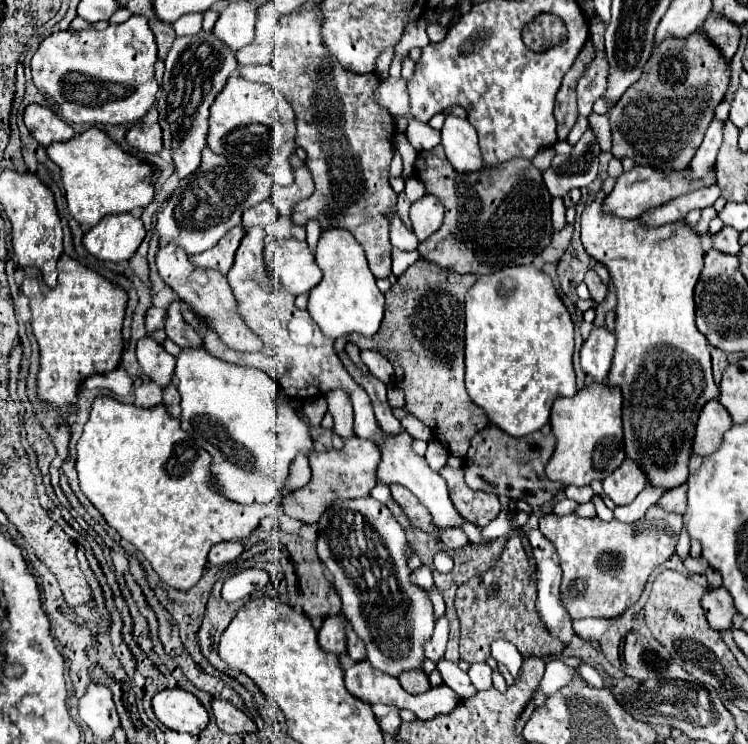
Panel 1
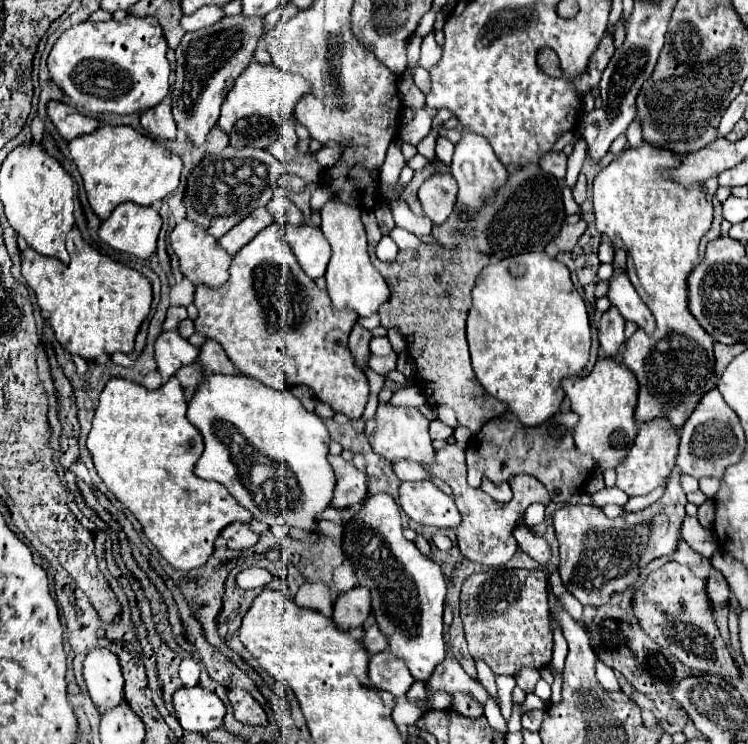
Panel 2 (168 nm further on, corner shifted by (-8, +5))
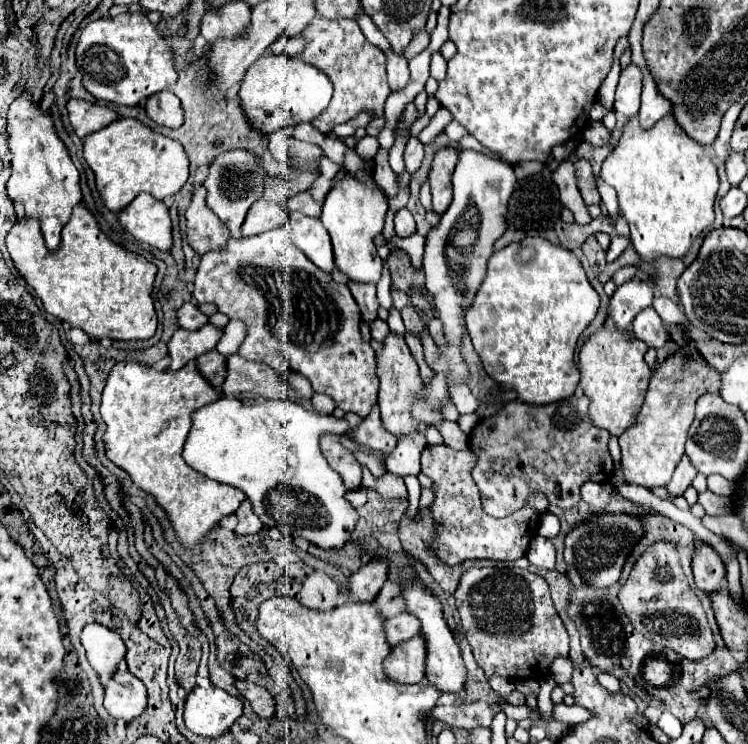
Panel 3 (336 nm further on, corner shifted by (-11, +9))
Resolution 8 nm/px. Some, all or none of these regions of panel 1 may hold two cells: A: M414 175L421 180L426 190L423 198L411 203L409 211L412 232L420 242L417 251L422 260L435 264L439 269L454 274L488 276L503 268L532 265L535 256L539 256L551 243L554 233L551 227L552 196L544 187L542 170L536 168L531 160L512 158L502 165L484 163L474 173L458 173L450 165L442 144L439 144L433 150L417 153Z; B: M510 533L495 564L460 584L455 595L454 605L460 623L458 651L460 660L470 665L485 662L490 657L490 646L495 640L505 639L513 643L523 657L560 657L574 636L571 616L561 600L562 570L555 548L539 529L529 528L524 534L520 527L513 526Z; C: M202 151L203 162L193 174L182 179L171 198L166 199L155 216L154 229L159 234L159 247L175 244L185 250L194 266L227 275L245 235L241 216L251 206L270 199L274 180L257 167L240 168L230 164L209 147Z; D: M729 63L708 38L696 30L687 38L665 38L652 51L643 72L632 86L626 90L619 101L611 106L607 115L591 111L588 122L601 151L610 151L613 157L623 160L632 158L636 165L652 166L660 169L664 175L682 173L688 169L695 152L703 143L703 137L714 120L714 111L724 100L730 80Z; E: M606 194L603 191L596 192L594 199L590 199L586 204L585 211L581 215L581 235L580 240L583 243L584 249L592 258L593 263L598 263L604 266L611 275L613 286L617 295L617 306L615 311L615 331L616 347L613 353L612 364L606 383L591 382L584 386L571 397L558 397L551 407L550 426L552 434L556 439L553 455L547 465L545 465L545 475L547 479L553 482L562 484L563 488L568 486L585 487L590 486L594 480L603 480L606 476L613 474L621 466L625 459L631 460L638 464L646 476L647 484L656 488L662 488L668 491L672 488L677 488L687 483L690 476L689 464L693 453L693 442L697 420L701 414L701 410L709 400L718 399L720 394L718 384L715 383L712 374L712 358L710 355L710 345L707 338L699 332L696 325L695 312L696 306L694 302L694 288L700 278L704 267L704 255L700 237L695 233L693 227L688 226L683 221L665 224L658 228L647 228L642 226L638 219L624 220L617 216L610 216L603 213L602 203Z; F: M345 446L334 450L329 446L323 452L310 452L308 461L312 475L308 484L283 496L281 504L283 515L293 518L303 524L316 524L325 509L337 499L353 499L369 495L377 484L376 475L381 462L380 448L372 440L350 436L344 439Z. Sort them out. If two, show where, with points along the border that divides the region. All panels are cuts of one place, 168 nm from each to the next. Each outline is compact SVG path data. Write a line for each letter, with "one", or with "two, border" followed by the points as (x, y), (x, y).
A: two, border (426, 193), (431, 193), (440, 201), (443, 207), (443, 219), (440, 227), (420, 243)
B: two, border (525, 534), (530, 556), (534, 561), (536, 611), (548, 632), (566, 645)
C: two, border (240, 225), (229, 229), (207, 249), (189, 257)
D: two, border (607, 114), (611, 134), (610, 150)
E: two, border (605, 383), (610, 387), (617, 387), (621, 392), (621, 429), (626, 458)
F: one

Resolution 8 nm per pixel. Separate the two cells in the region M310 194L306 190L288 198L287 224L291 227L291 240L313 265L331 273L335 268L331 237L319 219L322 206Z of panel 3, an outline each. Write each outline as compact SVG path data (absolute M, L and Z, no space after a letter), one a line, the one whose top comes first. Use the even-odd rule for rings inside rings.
M309 190L291 195L287 201L287 212L300 212L307 217L320 218L322 206L312 198Z
M289 212L287 224L291 227L291 240L303 251L313 265L325 273L331 273L335 268L331 237L319 218L307 217L300 212Z

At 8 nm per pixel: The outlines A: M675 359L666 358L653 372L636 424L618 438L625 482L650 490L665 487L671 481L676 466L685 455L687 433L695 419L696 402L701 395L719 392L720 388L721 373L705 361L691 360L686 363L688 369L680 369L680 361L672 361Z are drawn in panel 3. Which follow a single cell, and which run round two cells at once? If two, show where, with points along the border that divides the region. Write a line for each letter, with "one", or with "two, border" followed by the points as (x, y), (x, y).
A: one

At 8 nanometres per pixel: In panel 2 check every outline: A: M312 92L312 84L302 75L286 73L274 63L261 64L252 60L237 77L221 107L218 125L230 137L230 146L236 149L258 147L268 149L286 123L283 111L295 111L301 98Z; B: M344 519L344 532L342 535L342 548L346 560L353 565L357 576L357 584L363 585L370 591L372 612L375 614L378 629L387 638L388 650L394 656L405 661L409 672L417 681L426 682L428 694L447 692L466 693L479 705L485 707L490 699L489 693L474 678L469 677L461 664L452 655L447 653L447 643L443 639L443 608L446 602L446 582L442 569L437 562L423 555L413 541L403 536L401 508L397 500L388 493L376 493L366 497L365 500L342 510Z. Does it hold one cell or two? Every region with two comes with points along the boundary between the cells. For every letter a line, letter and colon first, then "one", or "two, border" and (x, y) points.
A: one
B: two, border (447, 653), (432, 671), (426, 682)

